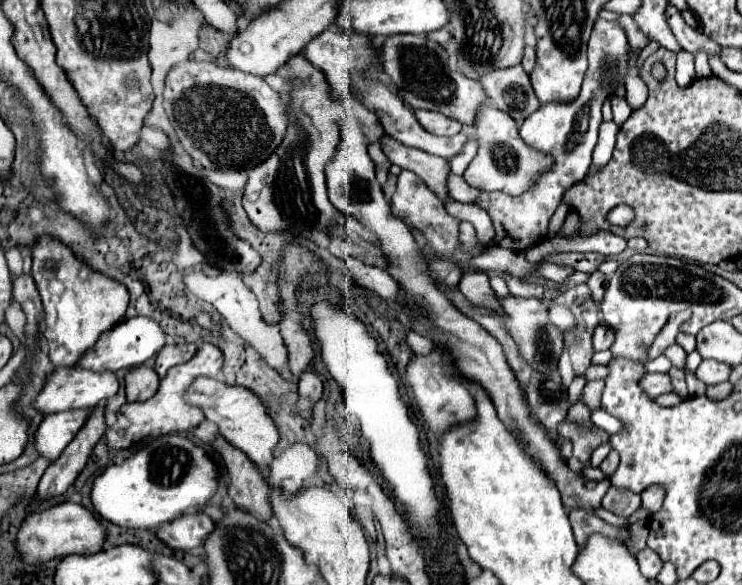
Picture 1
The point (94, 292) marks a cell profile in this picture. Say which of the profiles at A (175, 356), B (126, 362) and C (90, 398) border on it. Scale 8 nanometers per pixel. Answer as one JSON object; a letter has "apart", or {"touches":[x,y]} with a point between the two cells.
{"A":"apart","B":{"touches":[99,338]},"C":{"touches":[66,366]}}

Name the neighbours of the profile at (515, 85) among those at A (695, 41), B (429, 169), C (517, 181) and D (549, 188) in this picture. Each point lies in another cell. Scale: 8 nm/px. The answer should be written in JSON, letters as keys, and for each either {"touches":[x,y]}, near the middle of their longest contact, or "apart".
{"A":"apart","B":"apart","C":{"touches":[504,112]},"D":{"touches":[530,114]}}

